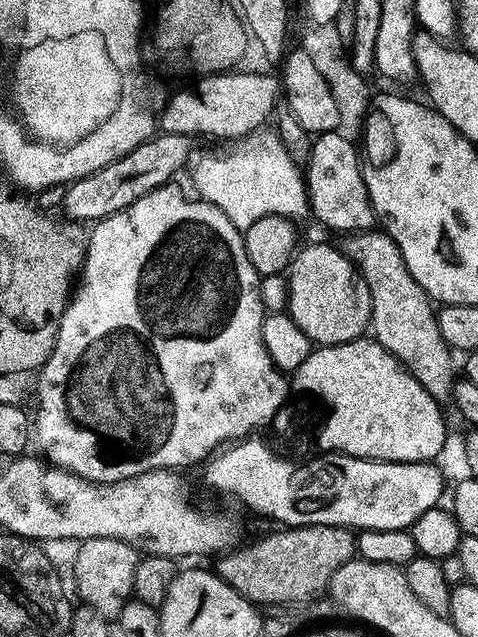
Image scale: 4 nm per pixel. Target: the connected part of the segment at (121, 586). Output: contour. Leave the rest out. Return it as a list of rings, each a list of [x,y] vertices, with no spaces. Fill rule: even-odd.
[[[90,538],[81,542],[74,563],[74,577],[80,585],[80,599],[97,609],[110,621],[119,618],[121,610],[135,592],[142,557],[135,547],[116,538]]]

